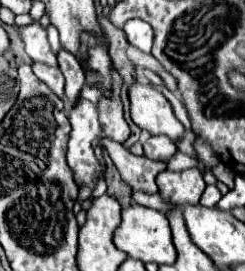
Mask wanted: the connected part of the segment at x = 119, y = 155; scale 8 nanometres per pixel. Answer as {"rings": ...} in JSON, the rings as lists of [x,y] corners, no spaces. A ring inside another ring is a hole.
{"rings":[[[102,141],[102,147],[108,151],[110,159],[118,167],[122,179],[132,191],[144,191],[144,193],[154,193],[154,179],[160,171],[166,169],[164,163],[152,163],[146,157],[136,157],[128,149],[124,149],[116,141]]]}

